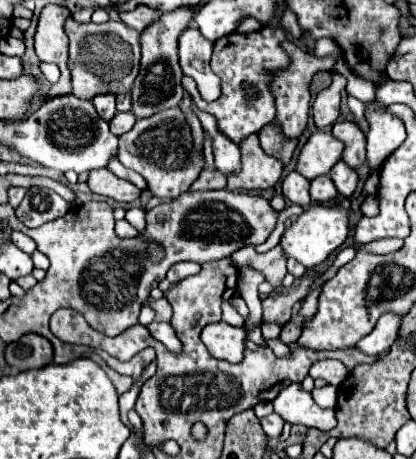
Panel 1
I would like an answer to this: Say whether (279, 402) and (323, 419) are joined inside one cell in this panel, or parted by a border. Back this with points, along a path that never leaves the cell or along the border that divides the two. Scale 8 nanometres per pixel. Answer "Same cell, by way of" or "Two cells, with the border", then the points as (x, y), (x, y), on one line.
Same cell, by way of (300, 413)

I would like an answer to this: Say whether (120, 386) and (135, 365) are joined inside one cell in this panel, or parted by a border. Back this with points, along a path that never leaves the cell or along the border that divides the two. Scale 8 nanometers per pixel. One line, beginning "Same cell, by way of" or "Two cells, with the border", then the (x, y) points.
Two cells, with the border (113, 370), (116, 370), (117, 372), (119, 372), (119, 374), (122, 375), (129, 375), (130, 377), (133, 377), (135, 380)

